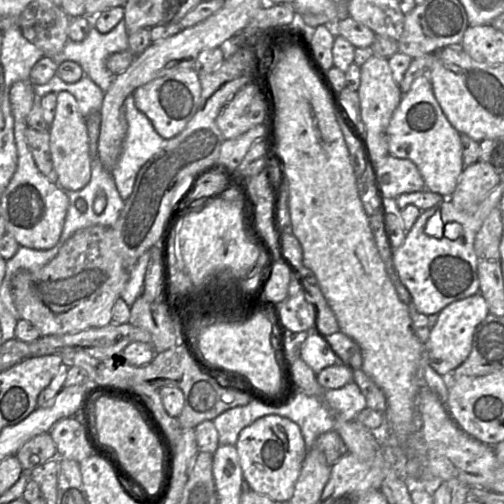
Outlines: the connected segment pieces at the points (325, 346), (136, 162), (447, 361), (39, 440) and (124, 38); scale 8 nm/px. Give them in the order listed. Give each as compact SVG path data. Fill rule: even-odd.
M309 331L308 337L301 346L300 358L316 375L326 367L343 364L328 342L322 342L322 337L325 337L325 335Z
M133 94L125 99L124 112L128 130L119 160L111 170L111 175L125 201L133 191L139 170L167 140L157 133L148 117L136 107Z
M480 292L452 302L438 314L438 321L430 330L430 335L425 345L430 366L435 372L440 375L450 373L468 358L476 328L488 314L487 303Z
M43 433L26 442L18 450L16 457L23 468L23 473L31 472L56 458L57 448L50 433Z
M122 19L113 30L106 34L100 33L96 27L92 26L84 40L81 42L68 40L63 50L52 59L57 65L68 60L78 63L82 67L85 75L106 93L115 78L115 75L106 67L106 59L113 53L129 50L128 36L124 19Z

